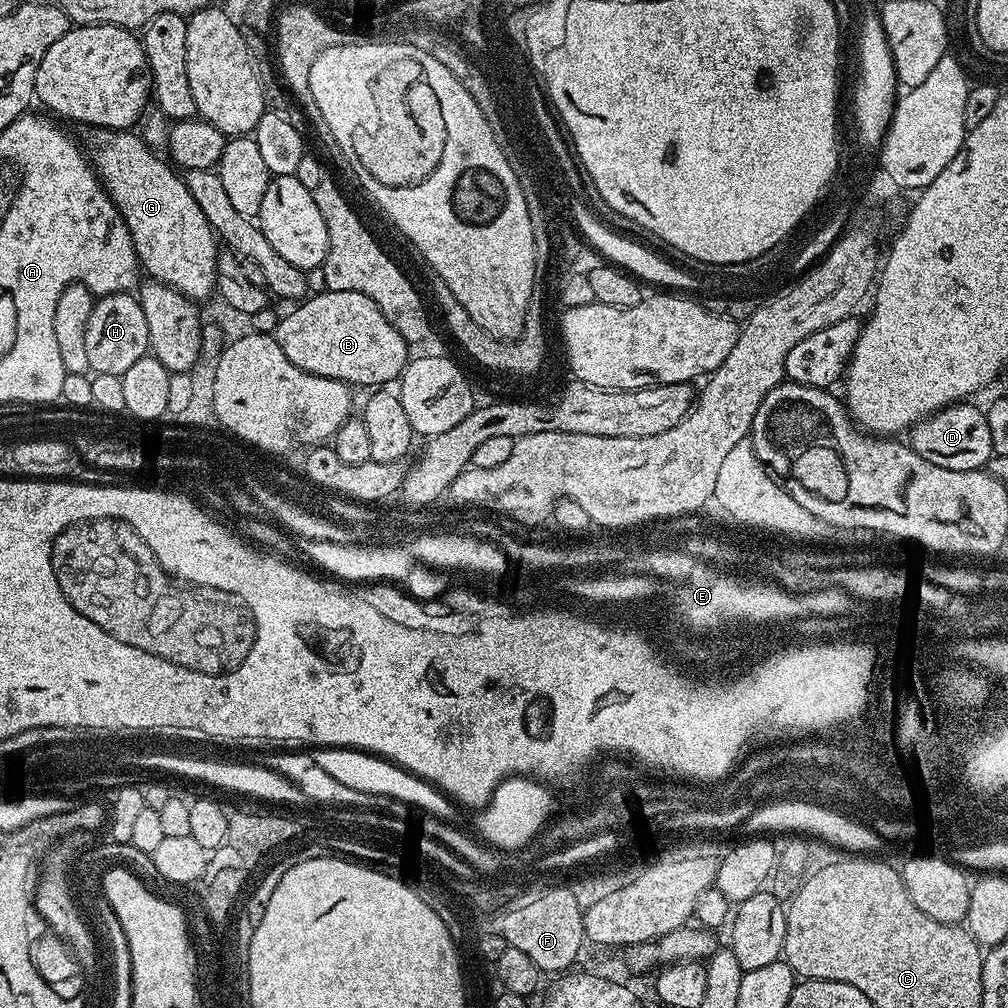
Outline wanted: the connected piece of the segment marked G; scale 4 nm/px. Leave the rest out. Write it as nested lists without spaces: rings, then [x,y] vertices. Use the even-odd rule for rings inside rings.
[[[89,127],[87,132],[90,163],[130,230],[141,269],[153,281],[172,287],[193,302],[213,295],[218,237],[194,202],[183,175],[149,148],[143,135],[135,136],[135,131]]]

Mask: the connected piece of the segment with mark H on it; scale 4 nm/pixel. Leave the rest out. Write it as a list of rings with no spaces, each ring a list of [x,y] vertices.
[[[109,292],[109,296],[101,300],[99,297],[90,310],[90,322],[86,322],[86,355],[93,373],[124,376],[138,358],[149,355],[150,326],[146,326],[146,315],[132,292]]]

